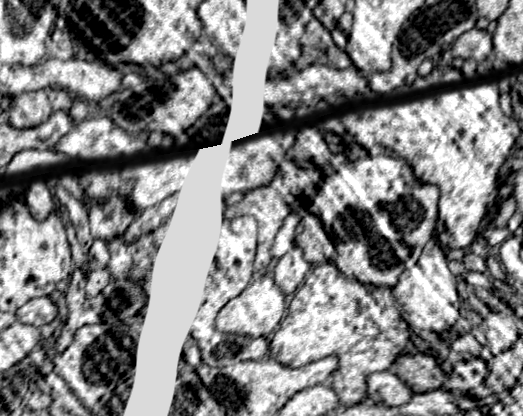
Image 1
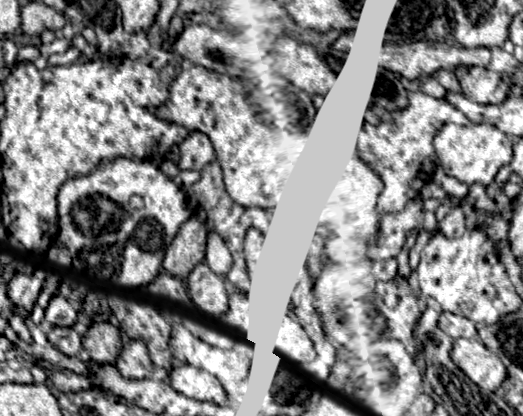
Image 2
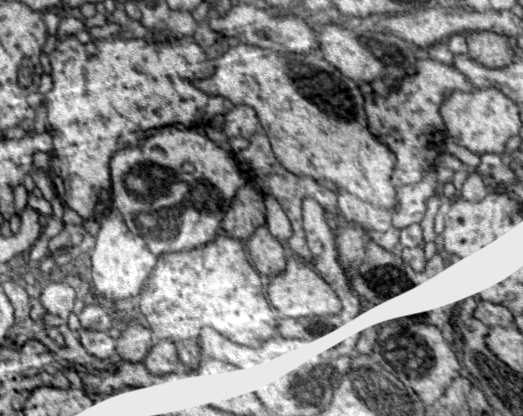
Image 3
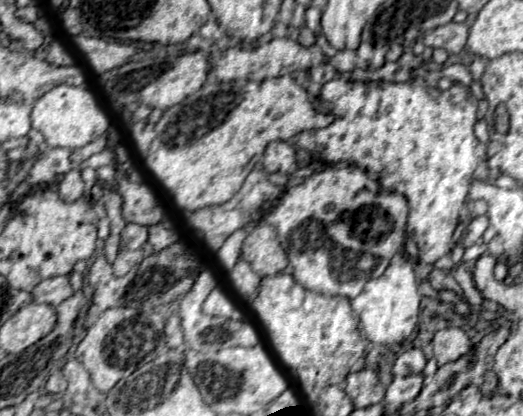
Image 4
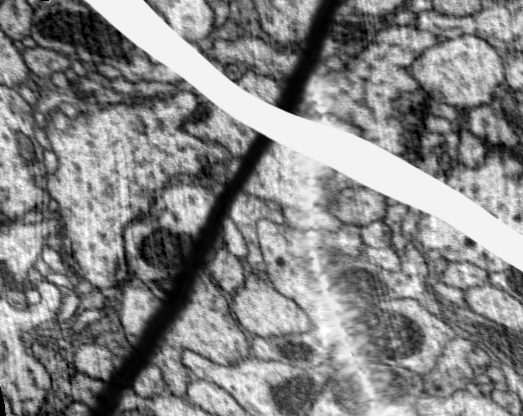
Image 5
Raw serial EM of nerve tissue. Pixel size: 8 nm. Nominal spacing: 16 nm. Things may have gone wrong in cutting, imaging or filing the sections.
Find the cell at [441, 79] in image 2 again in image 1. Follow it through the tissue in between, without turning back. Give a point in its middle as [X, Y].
[59, 99]

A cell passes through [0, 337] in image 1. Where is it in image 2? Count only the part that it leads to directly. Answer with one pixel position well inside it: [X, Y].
[480, 366]

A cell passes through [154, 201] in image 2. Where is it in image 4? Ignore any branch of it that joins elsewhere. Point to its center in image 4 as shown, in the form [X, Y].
[341, 232]

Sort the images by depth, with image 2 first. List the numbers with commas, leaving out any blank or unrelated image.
2, 3, 4, 5, 1

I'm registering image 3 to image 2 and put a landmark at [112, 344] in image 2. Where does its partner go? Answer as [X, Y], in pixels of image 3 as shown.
[143, 345]

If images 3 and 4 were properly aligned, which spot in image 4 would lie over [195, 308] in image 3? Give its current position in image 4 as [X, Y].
[306, 350]

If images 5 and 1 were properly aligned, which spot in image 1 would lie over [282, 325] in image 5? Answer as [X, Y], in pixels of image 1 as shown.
[237, 325]

